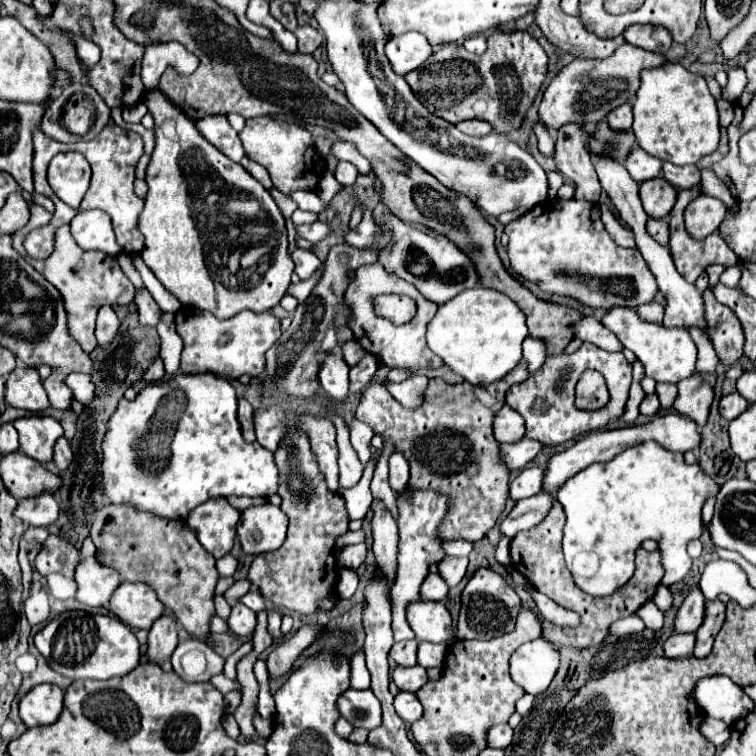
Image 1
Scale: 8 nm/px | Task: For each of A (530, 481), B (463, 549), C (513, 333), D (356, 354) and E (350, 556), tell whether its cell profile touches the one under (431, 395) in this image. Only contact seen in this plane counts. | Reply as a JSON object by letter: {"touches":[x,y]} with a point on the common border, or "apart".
{"A":{"touches":[509,491]},"B":{"touches":[460,539]},"C":{"touches":[471,383]},"D":"apart","E":"apart"}

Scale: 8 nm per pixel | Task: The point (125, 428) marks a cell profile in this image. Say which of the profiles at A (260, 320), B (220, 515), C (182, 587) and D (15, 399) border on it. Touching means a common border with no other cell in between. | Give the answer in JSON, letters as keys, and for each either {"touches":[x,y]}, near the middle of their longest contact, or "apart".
{"A":{"touches":[208,371]},"B":{"touches":[203,503]},"C":{"touches":[146,511]},"D":"apart"}

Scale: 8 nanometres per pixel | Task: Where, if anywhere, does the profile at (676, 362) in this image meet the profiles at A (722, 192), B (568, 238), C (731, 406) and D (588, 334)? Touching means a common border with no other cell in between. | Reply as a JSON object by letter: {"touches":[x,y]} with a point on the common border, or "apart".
{"A":"apart","B":{"touches":[620,306]},"C":"apart","D":{"touches":[614,334]}}

